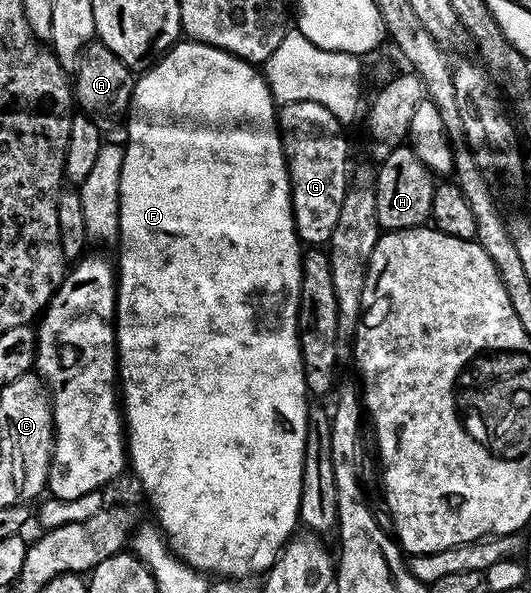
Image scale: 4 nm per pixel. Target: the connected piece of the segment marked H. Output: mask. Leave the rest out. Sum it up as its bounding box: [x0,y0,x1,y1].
[373,145,436,231]

